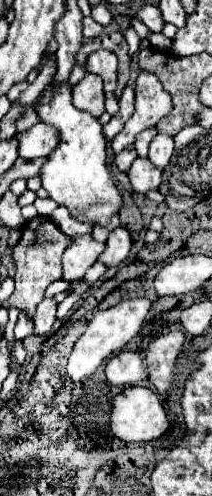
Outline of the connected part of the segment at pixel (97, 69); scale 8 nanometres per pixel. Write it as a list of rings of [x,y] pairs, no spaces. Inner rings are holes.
[[[95,50],[87,62],[87,72],[99,74],[105,84],[105,94],[113,94],[117,88],[117,56],[111,50]]]

